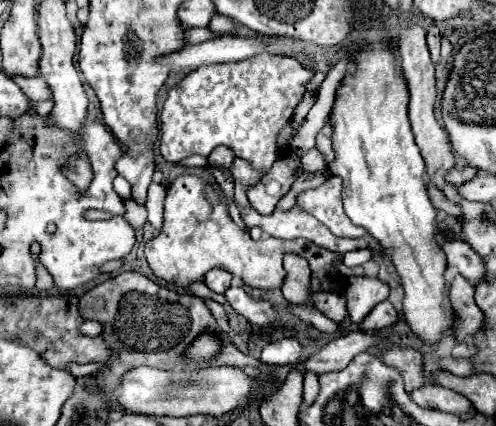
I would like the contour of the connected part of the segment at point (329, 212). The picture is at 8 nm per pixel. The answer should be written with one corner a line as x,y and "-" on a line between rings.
330,175
324,185
316,189
302,191
296,197
296,203
302,211
312,213
322,225
326,225
334,235
338,237
364,237
366,229
354,225
348,215
342,209
342,179
336,175

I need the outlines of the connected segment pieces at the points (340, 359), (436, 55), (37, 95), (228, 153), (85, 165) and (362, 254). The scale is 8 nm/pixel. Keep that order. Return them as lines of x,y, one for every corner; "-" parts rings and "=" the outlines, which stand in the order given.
348,331
346,335
340,335
332,339
328,345
324,345
318,353
296,365
302,371
314,371
314,373
328,373
328,371
340,371
344,369
354,355
368,351
372,345
382,341
380,335
370,331
=
430,25
426,31
426,39
428,39
428,49
432,55
432,61
440,61
440,31
436,25
=
18,77
18,79
14,79
14,81
20,85
20,89
22,89
32,101
50,99
50,91
48,91
48,85
44,83
44,79
40,79
40,77
36,77
36,79
22,79
22,77
=
216,147
212,151
212,155
208,157
208,163
214,165
214,167
232,167
234,159
236,159
236,155
234,155
232,149
228,149
228,147
=
72,157
62,169
64,169
64,175
66,175
80,191
84,191
84,187
88,187
90,181
92,181
90,163
88,163
84,157
=
358,249
358,251
350,251
350,253
344,253
344,265
346,267
358,267
366,261
372,259
372,251
370,249

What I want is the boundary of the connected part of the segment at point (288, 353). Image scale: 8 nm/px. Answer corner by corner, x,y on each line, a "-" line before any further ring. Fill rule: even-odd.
280,339
262,349
262,361
268,365
286,365
286,363
296,363
300,359
300,343
296,339

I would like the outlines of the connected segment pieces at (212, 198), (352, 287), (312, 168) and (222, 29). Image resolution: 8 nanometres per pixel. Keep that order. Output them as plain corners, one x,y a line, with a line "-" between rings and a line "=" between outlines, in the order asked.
188,173
178,175
166,189
164,227
160,235
156,235
144,247
148,265
152,267
154,275
180,287
186,287
192,281
200,281
212,267
224,267
232,275
238,275
250,287
280,287
286,277
286,271
282,267
282,257
286,251
294,251
296,255
308,259
312,269
312,291
340,291
340,283
344,283
344,279
334,269
334,261
338,257
336,253
316,247
306,239
280,241
276,237
266,237
254,241
248,229
240,229
232,221
228,207
218,195
216,185
=
352,275
346,281
346,307
352,323
360,323
380,301
388,299
390,287
378,277
=
312,147
306,155
302,155
302,167
308,173
316,173
316,171
326,171
328,163
326,163
326,157
316,147
=
216,15
216,17
212,19
212,23
210,23
210,29
212,29
214,33
232,33
232,31
234,31
232,21
230,21
228,17
224,17
224,15

